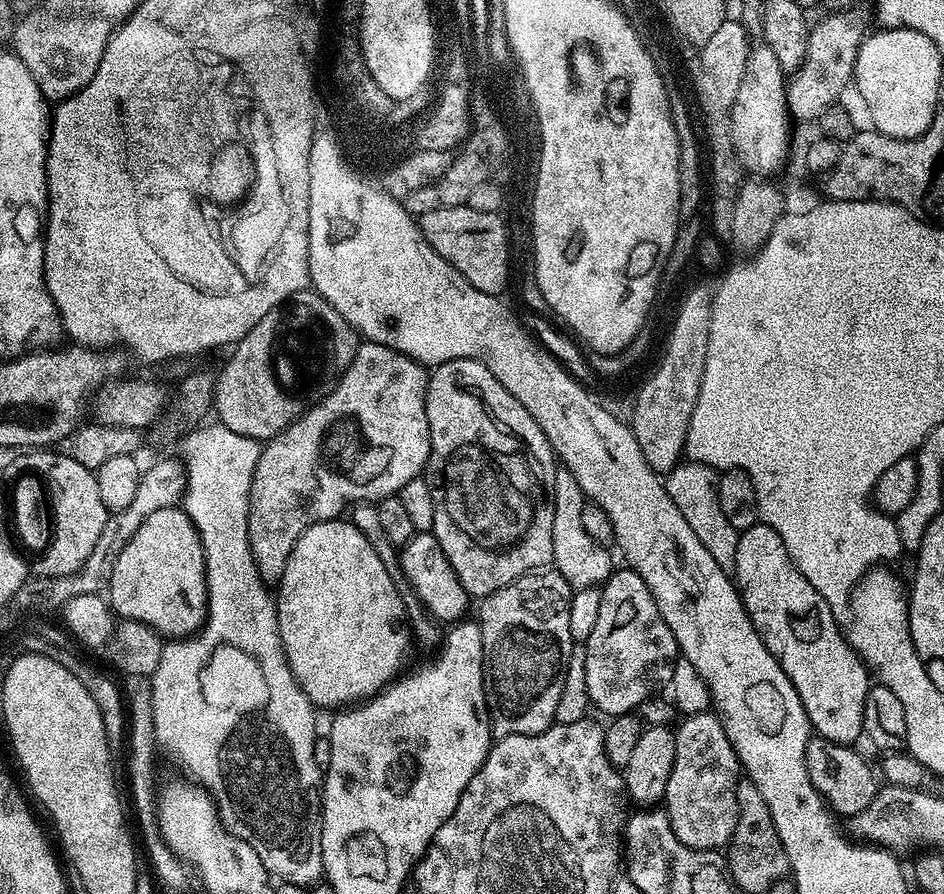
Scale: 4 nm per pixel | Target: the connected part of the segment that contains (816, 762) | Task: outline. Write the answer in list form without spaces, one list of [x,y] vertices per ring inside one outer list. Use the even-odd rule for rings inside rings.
[[[819,734],[813,735],[806,746],[806,770],[810,774],[810,782],[828,807],[840,818],[849,818],[866,810],[878,789],[877,773],[874,768],[872,773],[871,766],[855,752],[856,750],[846,744],[836,744]]]

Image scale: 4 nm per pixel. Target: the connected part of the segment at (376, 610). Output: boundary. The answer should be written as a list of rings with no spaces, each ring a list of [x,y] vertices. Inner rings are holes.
[[[347,519],[318,522],[294,542],[275,593],[276,621],[290,670],[313,706],[340,710],[355,705],[383,692],[401,675],[404,647],[410,643],[402,627],[401,593],[365,534]]]

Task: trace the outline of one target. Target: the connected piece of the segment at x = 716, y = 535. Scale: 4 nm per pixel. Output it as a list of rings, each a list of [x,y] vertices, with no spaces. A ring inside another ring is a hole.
[[[688,460],[677,464],[667,473],[664,489],[670,494],[670,498],[674,498],[674,506],[678,506],[682,518],[690,525],[690,530],[694,530],[694,535],[702,541],[702,546],[706,546],[706,551],[714,557],[714,562],[718,562],[724,572],[732,574],[736,570],[740,533],[734,526],[730,526],[726,514],[722,514],[722,506],[718,502],[719,481],[720,472],[717,469]]]

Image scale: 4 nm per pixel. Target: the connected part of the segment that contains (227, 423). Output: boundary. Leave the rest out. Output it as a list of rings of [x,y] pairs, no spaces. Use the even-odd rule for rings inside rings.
[[[315,290],[293,292],[288,299],[237,340],[232,357],[216,376],[214,416],[226,430],[267,442],[290,427],[304,409],[317,404],[339,382],[358,347],[358,333]]]

